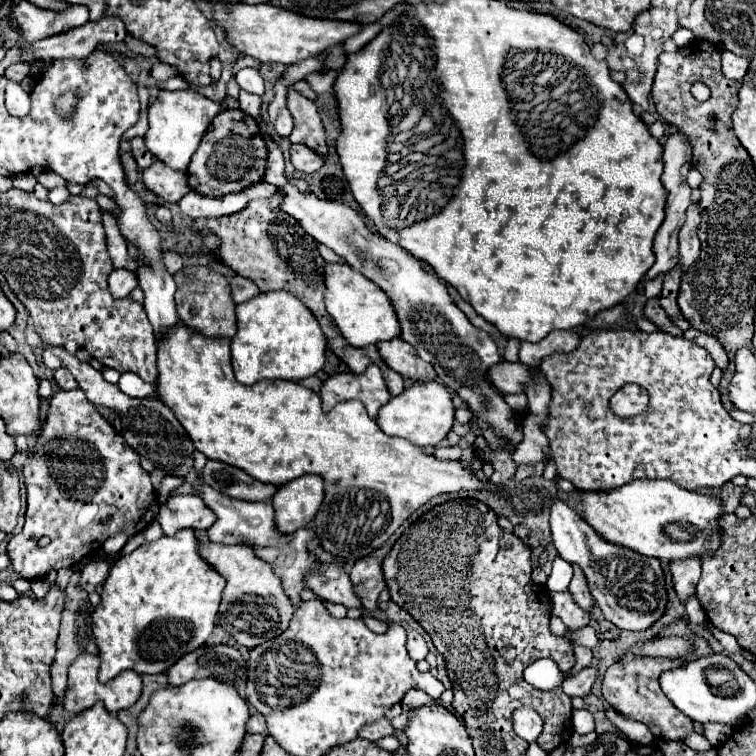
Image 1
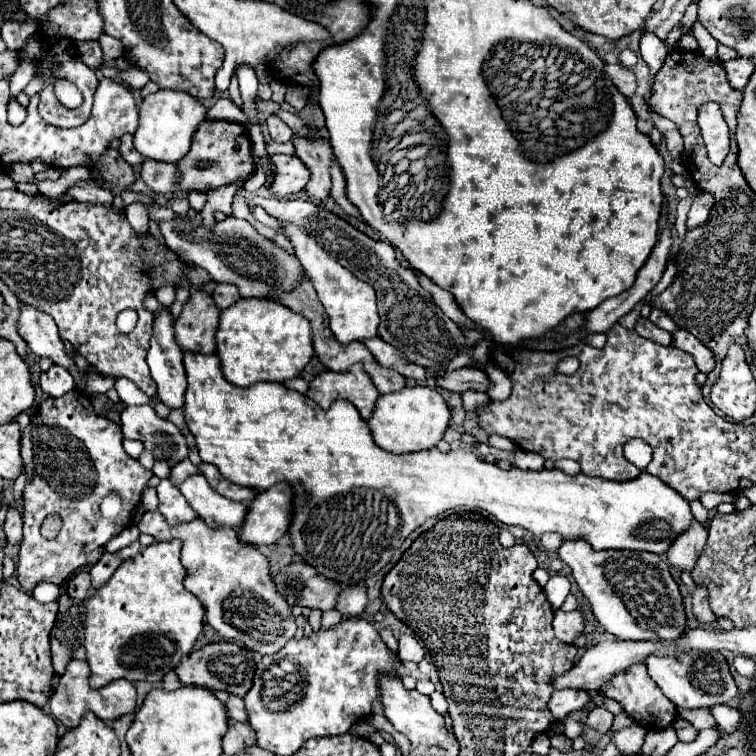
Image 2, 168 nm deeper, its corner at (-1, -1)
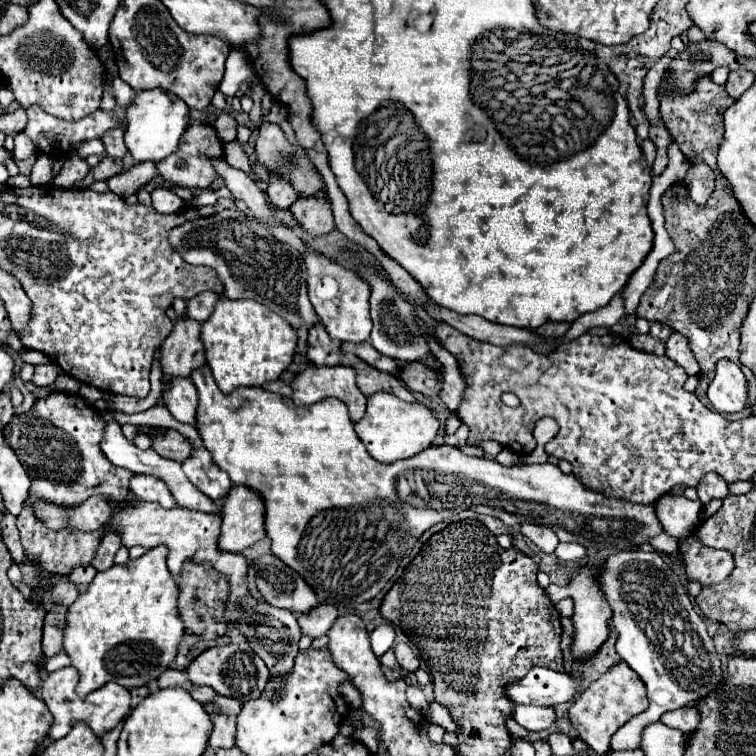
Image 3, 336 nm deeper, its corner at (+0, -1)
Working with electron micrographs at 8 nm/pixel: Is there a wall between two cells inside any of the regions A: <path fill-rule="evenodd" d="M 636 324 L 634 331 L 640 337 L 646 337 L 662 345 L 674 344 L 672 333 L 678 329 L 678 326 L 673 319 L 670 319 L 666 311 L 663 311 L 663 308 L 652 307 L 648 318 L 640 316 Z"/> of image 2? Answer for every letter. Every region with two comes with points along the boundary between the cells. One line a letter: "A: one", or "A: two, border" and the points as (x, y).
A: two, border (647, 318), (659, 326), (671, 334)

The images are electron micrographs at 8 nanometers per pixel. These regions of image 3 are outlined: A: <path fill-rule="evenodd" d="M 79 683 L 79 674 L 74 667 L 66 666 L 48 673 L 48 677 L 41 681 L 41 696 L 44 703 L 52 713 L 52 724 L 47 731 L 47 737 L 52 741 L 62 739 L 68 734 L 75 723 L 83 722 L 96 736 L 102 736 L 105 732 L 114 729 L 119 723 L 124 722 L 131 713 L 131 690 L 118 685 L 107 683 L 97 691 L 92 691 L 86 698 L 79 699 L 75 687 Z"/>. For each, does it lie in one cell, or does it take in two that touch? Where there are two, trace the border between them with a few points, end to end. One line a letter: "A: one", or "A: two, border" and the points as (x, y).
A: one

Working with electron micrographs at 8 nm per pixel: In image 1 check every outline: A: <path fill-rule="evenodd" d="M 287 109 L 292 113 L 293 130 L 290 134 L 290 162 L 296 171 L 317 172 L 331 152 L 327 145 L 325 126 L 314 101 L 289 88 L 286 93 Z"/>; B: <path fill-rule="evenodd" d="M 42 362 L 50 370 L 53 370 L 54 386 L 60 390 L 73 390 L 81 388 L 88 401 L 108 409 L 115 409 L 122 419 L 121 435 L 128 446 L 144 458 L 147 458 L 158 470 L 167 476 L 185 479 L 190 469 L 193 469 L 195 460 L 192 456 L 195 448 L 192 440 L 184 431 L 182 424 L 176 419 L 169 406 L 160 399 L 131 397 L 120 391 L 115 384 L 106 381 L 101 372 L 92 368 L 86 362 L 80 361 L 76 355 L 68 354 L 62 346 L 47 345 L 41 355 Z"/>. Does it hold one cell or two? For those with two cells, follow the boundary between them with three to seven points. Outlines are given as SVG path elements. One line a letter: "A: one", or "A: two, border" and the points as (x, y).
A: two, border (292, 145), (296, 143), (303, 144), (324, 157)
B: two, border (54, 371), (60, 367), (65, 367), (78, 387)

